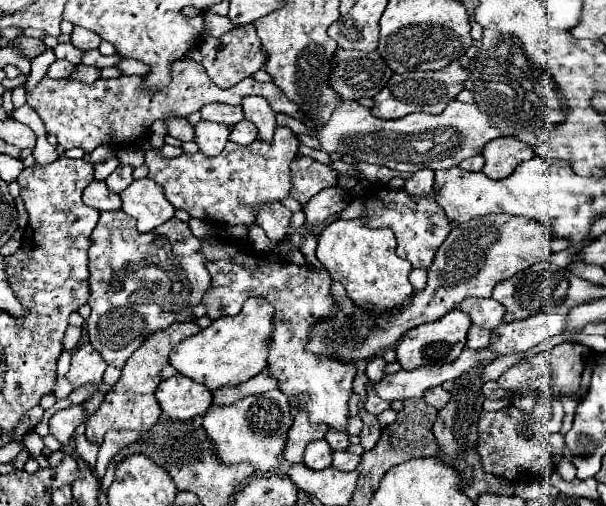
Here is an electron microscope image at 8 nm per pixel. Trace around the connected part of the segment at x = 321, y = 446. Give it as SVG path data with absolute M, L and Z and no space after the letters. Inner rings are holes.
M314 440L308 444L304 454L304 464L312 470L324 470L332 464L332 448L326 440Z

